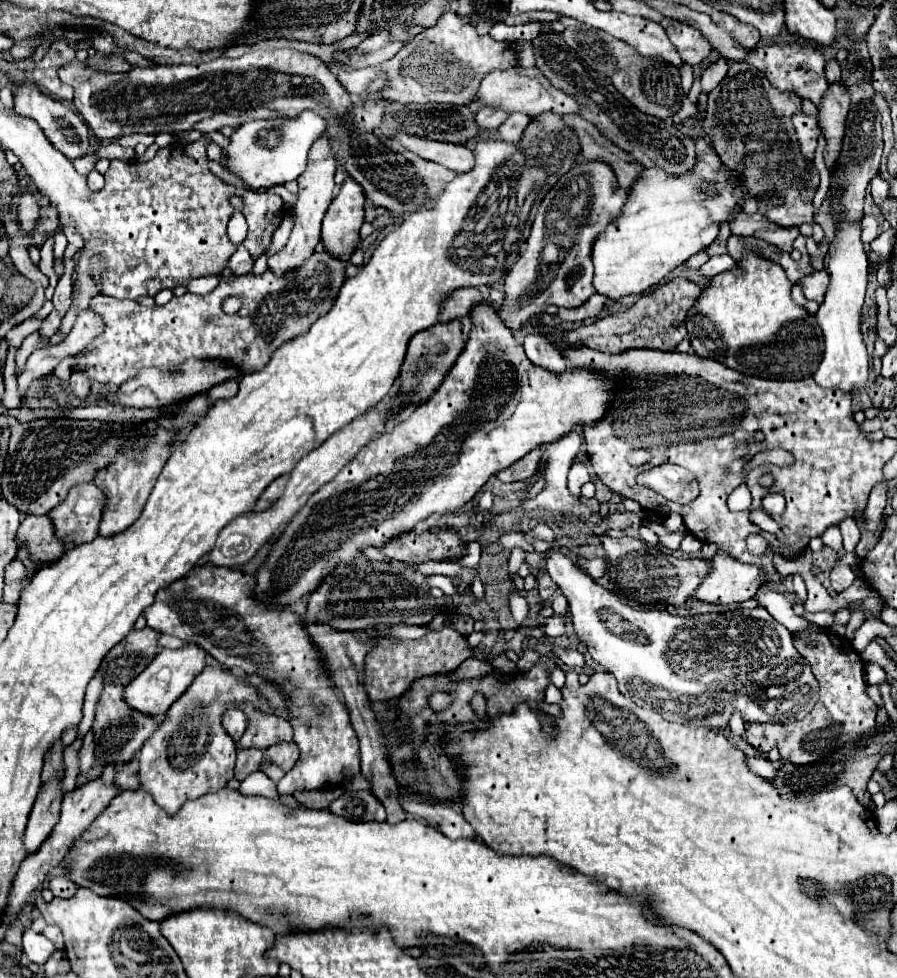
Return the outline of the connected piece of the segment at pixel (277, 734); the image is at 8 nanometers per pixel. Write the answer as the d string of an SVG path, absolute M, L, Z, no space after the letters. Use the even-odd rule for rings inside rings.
M249 702L237 704L237 708L243 710L247 716L247 728L237 742L237 748L241 748L241 750L245 750L245 748L265 750L273 744L293 740L293 728L291 728L291 722L287 718L261 712L259 708L255 708Z

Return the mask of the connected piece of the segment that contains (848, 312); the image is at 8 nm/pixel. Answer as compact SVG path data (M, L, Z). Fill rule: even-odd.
M841 222L833 244L829 246L829 288L823 304L819 306L815 318L825 338L823 360L813 374L813 380L823 388L839 388L843 392L861 392L869 380L869 356L865 342L859 332L859 314L865 300L869 260L861 242L861 224Z

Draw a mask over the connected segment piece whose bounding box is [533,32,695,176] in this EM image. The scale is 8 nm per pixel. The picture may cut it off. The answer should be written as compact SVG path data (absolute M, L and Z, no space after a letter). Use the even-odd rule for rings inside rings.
M539 34L533 40L533 54L537 60L537 68L543 72L543 76L557 90L563 90L567 96L573 96L577 100L579 116L589 120L607 140L629 152L643 168L663 168L671 176L681 176L693 170L695 140L683 136L671 118L659 120L655 116L639 112L623 94L617 92L617 88L605 74L589 68L577 56L577 52L573 52L573 48L565 44L561 34Z

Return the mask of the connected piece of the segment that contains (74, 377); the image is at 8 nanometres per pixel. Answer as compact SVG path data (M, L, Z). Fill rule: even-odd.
M73 372L73 374L71 374L69 390L71 390L79 400L85 400L85 398L87 398L89 388L91 388L91 382L87 380L87 376L83 376L83 374L79 374L79 372Z

